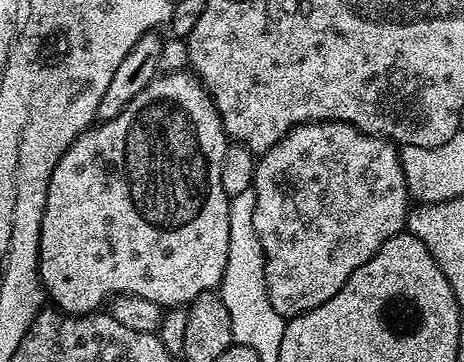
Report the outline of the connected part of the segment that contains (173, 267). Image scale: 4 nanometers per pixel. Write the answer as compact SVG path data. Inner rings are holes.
M191 72L166 74L150 80L118 116L109 122L100 122L83 130L72 141L70 148L58 160L54 172L50 176L50 184L46 192L46 208L42 212L42 232L40 233L40 282L44 293L55 309L73 316L95 314L100 306L113 296L133 294L146 300L154 300L162 308L184 308L197 298L199 294L215 291L226 272L226 256L230 252L230 216L228 215L229 197L222 188L222 156L226 156L230 139L224 133L224 125L220 114L212 105L208 89L200 83L200 79Z

